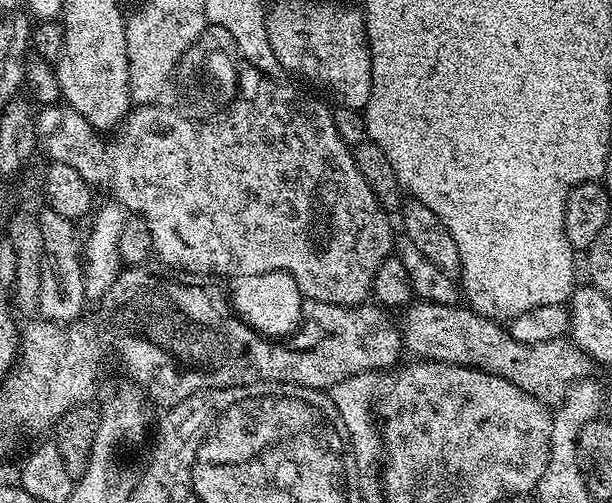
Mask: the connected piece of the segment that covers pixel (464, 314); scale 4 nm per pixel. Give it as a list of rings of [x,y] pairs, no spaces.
[[[415,300],[401,310],[400,317],[402,317],[402,321],[400,320],[402,343],[407,354],[414,353],[410,355],[423,361],[452,363],[488,371],[492,375],[500,375],[500,379],[508,379],[508,383],[516,383],[516,387],[528,391],[530,395],[543,401],[547,407],[561,405],[576,382],[587,380],[586,368],[591,368],[592,365],[590,356],[565,336],[552,339],[551,342],[520,343],[497,320],[481,317],[474,309],[463,307],[461,304],[441,305]]]

